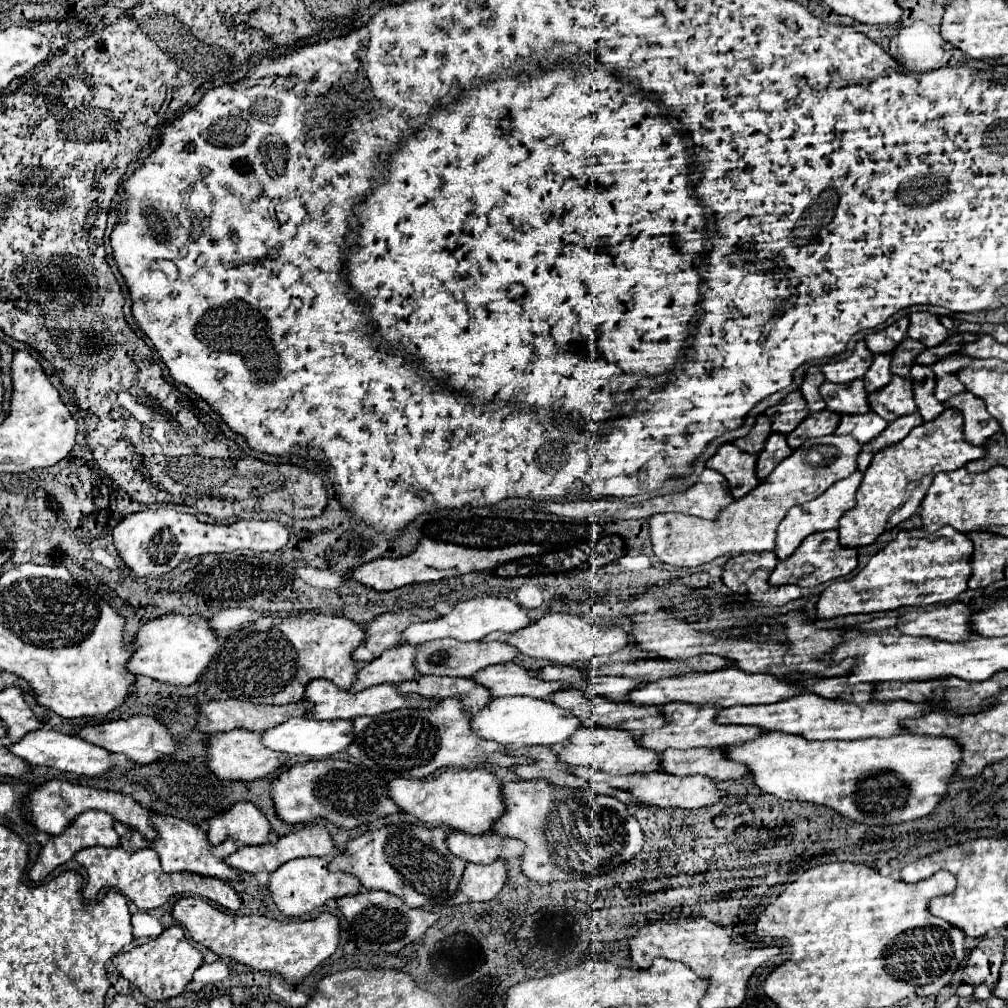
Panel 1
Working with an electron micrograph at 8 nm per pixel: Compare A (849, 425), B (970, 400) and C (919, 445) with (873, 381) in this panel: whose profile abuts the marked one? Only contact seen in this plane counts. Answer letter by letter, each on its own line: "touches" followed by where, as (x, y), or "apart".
A: apart
B: apart
C: apart

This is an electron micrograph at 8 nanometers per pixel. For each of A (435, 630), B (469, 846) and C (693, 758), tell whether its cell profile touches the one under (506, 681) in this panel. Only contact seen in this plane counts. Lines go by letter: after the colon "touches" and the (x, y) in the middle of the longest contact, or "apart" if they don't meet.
A: apart
B: apart
C: apart

